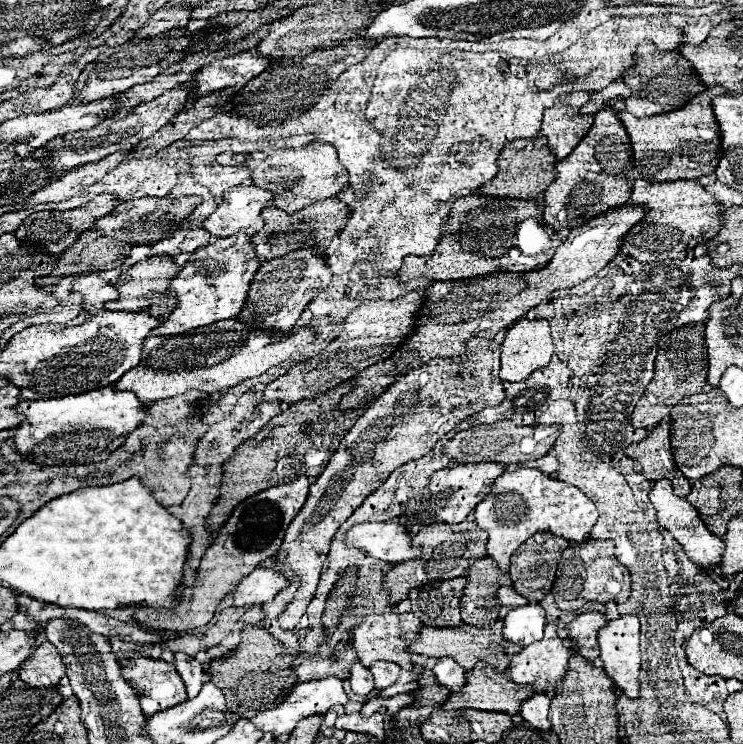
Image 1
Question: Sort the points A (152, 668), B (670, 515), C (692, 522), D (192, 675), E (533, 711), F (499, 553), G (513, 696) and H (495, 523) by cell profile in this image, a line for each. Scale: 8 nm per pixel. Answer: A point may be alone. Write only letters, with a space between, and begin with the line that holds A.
A
B C
D
E
F H
G

